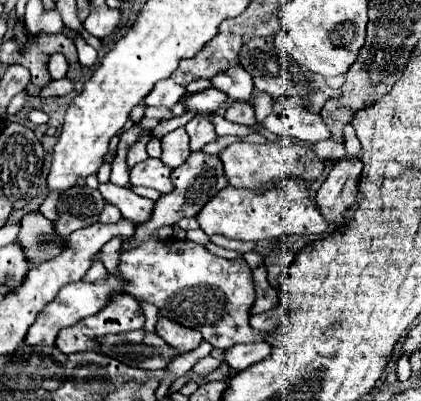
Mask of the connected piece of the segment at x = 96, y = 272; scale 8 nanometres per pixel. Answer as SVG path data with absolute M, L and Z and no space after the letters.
M93 263L91 269L85 273L83 281L101 281L101 277L109 277L107 269L103 267L103 263Z

